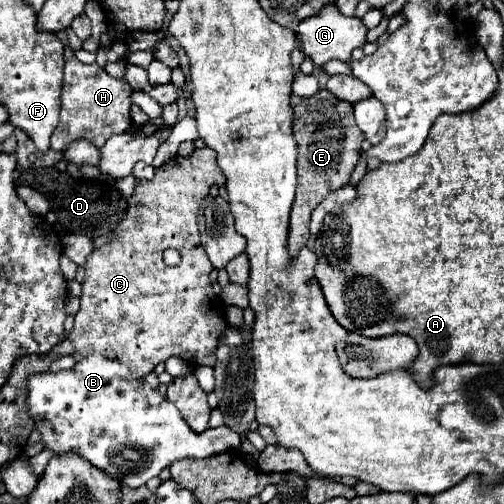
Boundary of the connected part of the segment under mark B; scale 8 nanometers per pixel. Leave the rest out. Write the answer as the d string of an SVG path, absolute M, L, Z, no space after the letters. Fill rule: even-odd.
M87 357L87 361L79 361L79 365L61 373L47 371L47 373L31 375L29 377L29 413L33 415L35 425L43 435L45 447L49 447L55 455L71 449L79 449L83 457L87 457L93 465L99 465L99 469L105 469L105 471L111 469L111 457L121 455L119 451L125 445L137 447L141 451L143 467L139 467L137 463L131 463L131 469L119 471L121 481L131 487L139 487L147 483L151 477L157 477L161 469L169 467L175 459L183 459L183 457L205 459L225 451L237 451L241 445L241 437L225 425L217 429L207 429L205 433L191 431L189 425L185 425L181 413L157 389L149 387L141 379L129 379L127 369L123 369L123 365L119 365L117 361L107 361L107 357Z

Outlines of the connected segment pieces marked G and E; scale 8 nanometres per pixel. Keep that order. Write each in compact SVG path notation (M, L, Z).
M327 3L327 5L323 5L321 11L315 13L313 17L305 17L305 19L299 23L297 33L301 33L301 37L303 37L301 49L305 51L305 55L313 59L315 67L321 67L321 65L323 65L325 61L329 61L329 59L347 61L347 59L351 57L351 51L353 51L355 47L363 47L363 45L365 45L367 27L361 23L361 19L343 15L335 3Z
M319 89L311 97L291 95L293 105L293 133L299 143L297 157L297 195L291 209L291 227L289 227L289 253L297 257L299 249L309 241L309 219L313 209L333 191L341 189L359 159L363 133L355 125L353 105L339 101L335 95Z

